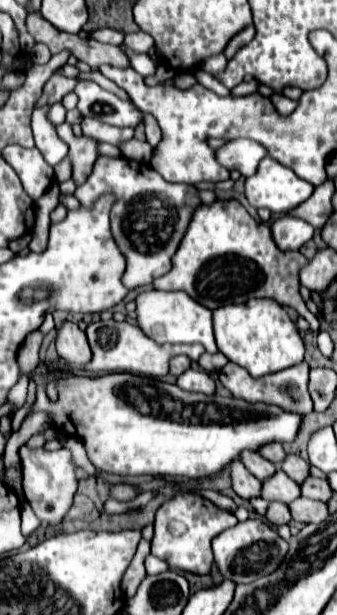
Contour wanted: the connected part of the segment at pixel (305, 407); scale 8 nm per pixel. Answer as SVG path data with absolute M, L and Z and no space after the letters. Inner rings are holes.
M228 363L226 367L220 369L220 381L222 385L238 399L246 399L250 403L268 403L268 405L278 405L284 411L292 411L292 413L300 413L300 415L308 415L312 413L312 399L308 395L308 365L300 363L294 367L288 367L284 371L254 379L250 377L250 373L246 373L242 367L238 367L236 363Z

